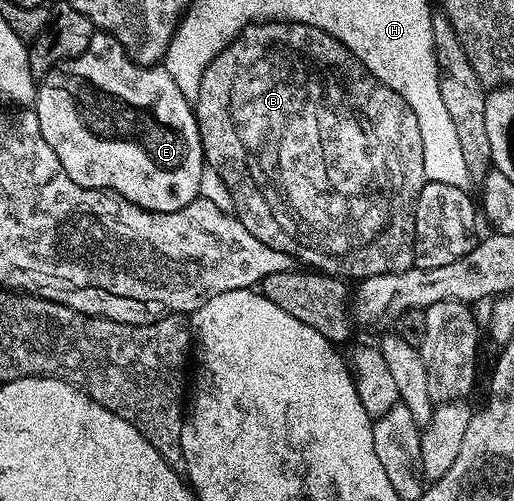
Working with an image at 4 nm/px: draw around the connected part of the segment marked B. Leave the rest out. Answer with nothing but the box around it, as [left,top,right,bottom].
[193,21,427,279]

